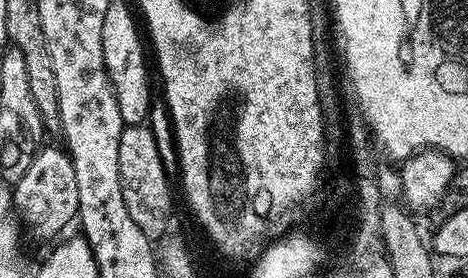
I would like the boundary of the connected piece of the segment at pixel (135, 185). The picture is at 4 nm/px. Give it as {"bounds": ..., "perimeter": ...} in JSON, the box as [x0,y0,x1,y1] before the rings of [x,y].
{"bounds":[118,125,172,240],"perimeter":[[[148,125],[125,126],[118,141],[118,169],[122,177],[122,197],[134,225],[138,225],[148,239],[163,240],[169,234],[168,222],[172,219],[172,187],[168,184],[168,171],[160,156],[160,143]]]}

